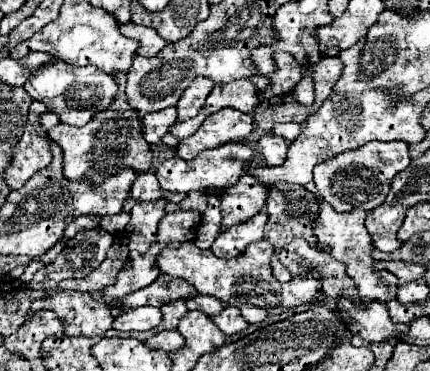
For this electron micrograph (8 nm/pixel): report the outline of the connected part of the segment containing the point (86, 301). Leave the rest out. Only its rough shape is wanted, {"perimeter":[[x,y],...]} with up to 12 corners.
{"perimeter":[[52,290],[34,300],[64,320],[66,336],[102,336],[114,318],[98,294]]}

